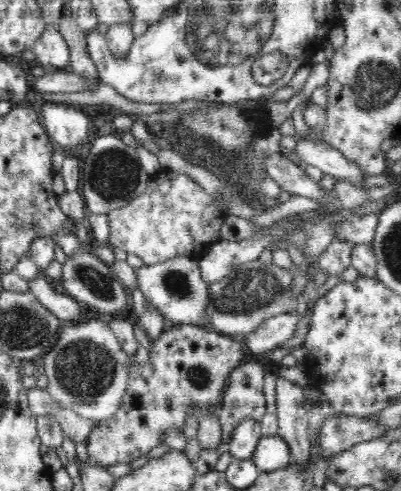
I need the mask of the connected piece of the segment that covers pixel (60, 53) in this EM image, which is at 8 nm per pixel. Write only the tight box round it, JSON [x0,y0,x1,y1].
[32,25,70,73]

